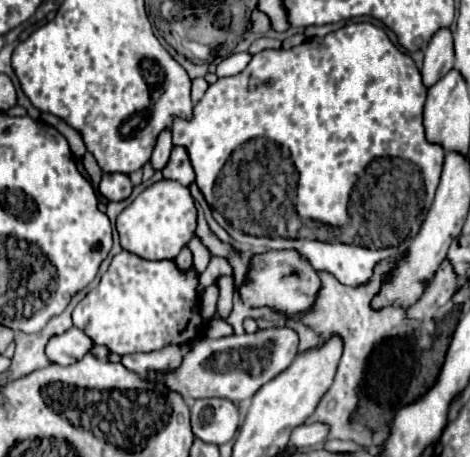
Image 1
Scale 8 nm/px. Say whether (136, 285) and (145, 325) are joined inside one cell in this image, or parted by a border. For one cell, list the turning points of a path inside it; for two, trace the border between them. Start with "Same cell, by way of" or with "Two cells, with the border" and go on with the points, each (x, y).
Same cell, by way of (136, 320)

